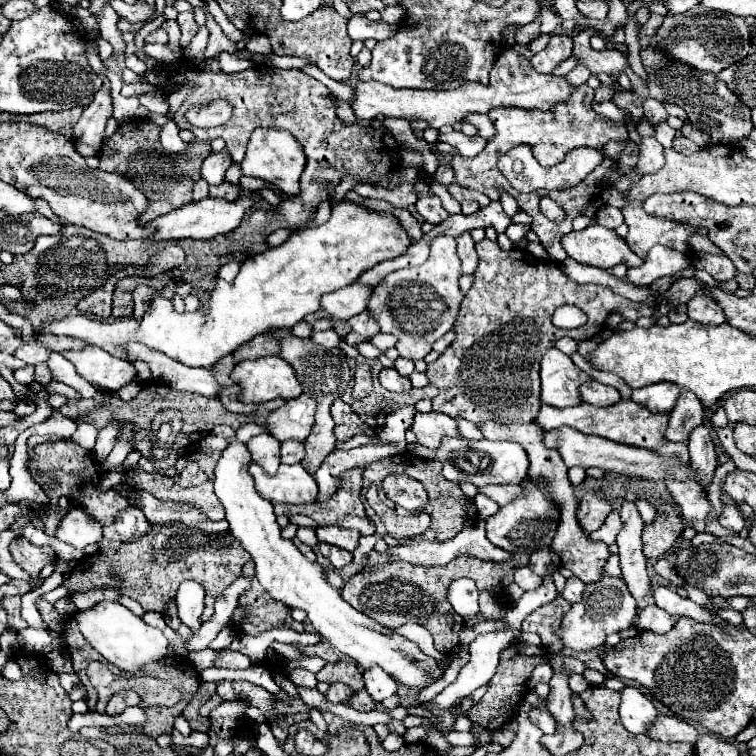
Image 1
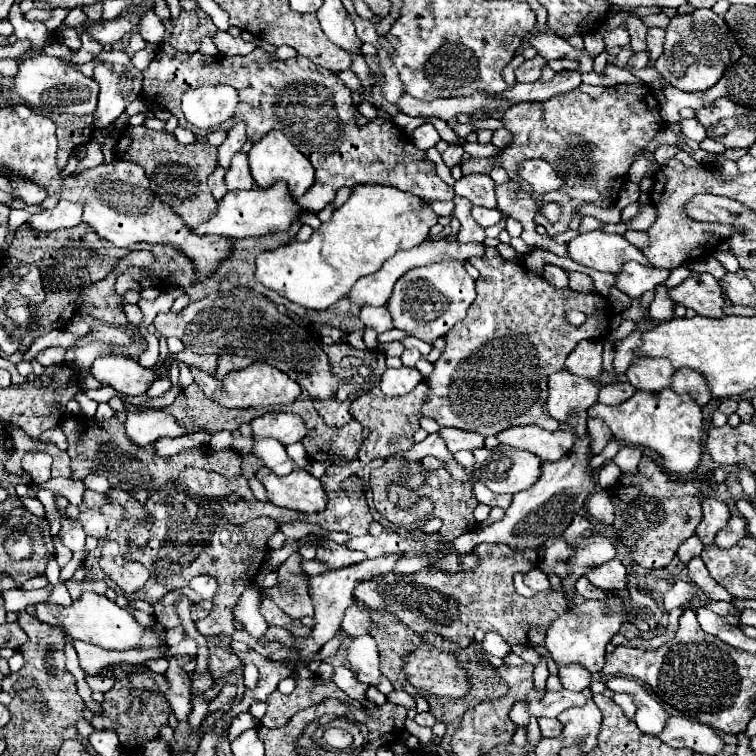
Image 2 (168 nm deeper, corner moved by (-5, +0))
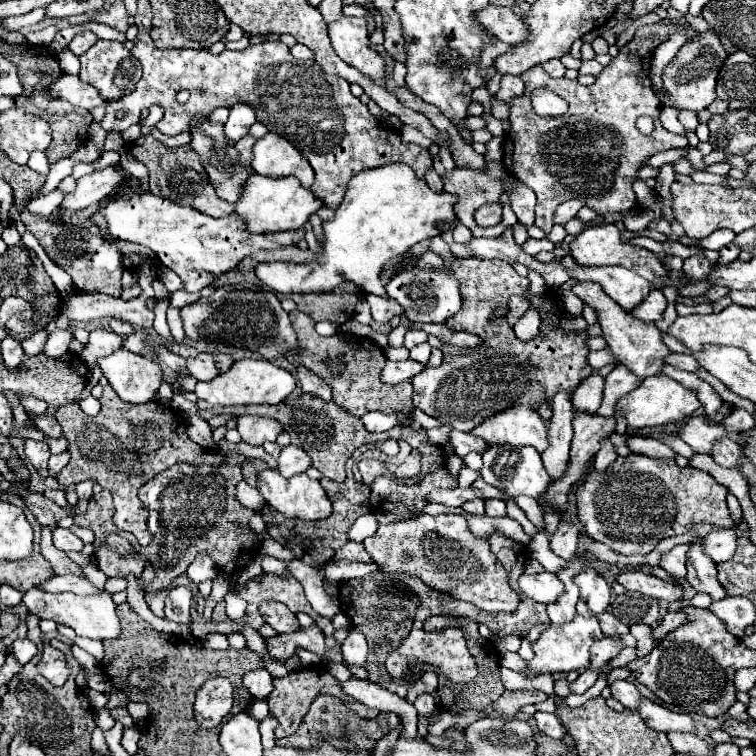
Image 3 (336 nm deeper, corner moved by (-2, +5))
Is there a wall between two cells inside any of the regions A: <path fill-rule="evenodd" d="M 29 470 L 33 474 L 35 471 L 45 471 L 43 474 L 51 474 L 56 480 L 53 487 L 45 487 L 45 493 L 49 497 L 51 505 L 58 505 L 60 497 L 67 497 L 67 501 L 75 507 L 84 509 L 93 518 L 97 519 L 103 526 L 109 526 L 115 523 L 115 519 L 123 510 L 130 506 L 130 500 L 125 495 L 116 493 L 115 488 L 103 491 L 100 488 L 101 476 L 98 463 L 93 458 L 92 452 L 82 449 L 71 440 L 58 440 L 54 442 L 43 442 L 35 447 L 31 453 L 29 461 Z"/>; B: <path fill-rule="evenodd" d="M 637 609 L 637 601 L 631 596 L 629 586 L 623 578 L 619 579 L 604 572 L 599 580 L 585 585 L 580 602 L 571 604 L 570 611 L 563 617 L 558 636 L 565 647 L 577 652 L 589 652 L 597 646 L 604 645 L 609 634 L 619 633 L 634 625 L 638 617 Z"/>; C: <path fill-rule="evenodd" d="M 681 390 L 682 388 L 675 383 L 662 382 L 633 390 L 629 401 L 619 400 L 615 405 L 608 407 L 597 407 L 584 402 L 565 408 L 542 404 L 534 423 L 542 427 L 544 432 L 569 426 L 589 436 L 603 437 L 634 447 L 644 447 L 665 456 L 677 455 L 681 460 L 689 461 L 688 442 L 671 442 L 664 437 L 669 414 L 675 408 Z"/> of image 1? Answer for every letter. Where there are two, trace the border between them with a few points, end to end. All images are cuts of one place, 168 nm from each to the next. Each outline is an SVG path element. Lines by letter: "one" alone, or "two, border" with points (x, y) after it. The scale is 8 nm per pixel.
A: one
B: one
C: two, border (630, 400), (654, 413), (668, 414)

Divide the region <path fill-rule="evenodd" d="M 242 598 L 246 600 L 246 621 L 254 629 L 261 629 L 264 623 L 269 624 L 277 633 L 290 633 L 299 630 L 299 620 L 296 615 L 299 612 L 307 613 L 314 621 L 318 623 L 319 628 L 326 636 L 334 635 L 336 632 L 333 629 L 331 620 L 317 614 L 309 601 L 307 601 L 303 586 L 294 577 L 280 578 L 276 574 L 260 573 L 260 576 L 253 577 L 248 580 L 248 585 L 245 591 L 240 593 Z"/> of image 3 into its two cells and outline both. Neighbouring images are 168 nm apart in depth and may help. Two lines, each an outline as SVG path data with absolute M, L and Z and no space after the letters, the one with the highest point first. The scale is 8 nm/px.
M260 573L260 576L248 580L245 591L240 593L246 600L246 621L254 629L261 629L264 619L260 614L260 605L263 602L274 601L285 604L292 614L307 613L318 623L319 628L326 636L334 635L331 620L317 614L307 601L303 586L294 577L280 578L276 574Z
M267 601L260 605L260 614L264 623L269 624L277 633L290 633L299 630L299 620L285 604Z

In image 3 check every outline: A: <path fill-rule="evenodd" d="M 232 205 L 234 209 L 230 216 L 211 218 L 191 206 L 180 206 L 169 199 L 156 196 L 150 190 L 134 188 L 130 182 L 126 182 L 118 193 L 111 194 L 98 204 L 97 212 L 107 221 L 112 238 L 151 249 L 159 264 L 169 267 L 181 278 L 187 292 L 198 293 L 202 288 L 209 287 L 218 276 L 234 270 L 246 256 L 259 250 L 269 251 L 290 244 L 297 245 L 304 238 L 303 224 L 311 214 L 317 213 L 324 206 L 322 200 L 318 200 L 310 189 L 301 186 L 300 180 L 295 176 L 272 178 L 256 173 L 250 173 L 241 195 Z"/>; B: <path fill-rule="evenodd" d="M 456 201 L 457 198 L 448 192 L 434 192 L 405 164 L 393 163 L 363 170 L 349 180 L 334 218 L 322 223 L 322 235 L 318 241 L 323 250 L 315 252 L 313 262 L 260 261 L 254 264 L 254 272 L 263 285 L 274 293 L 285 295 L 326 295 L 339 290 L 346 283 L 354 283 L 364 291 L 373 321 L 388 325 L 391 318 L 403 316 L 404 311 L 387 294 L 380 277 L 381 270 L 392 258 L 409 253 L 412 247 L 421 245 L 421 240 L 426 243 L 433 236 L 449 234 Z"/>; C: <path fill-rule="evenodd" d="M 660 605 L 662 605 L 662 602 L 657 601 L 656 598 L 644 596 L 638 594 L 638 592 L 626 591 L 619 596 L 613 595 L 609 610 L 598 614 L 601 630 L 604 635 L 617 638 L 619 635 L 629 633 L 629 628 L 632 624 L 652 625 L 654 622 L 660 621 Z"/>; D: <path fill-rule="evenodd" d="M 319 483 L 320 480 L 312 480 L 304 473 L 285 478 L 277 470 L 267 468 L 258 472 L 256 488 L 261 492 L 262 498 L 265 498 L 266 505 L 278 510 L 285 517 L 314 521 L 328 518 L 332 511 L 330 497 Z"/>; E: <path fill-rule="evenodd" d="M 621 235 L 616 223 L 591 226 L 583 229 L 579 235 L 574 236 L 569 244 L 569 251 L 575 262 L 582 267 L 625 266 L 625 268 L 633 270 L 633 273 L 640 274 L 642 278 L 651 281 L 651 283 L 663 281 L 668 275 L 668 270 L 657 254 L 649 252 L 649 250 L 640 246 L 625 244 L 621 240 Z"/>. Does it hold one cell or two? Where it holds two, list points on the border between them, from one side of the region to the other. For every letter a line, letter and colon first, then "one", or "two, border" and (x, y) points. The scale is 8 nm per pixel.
A: two, border (232, 213), (250, 231), (256, 233), (301, 228)
B: two, border (364, 293), (374, 293), (386, 299), (391, 299)
C: two, border (609, 610), (619, 619), (629, 626)
D: one
E: one

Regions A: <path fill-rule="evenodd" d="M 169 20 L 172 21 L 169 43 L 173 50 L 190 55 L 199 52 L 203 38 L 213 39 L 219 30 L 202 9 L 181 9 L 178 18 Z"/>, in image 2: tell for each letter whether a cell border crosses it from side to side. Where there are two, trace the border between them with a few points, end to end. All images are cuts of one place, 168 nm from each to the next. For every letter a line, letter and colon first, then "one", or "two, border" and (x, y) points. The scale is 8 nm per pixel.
A: one

